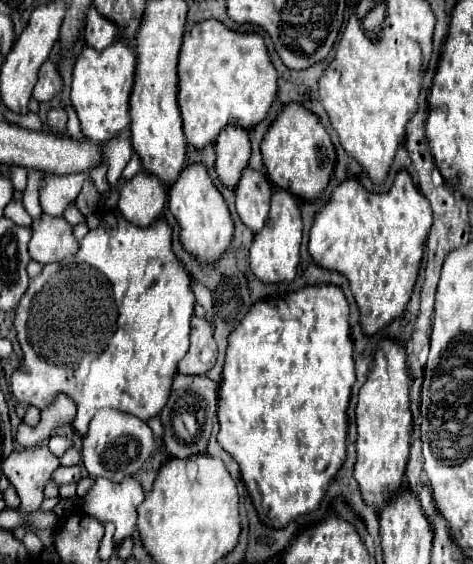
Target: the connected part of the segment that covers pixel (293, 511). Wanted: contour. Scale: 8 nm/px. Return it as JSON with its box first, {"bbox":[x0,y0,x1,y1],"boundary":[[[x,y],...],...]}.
{"bbox":[219,283,355,527],"boundary":[[[317,283],[285,297],[251,305],[243,325],[231,333],[219,383],[219,445],[239,463],[241,479],[253,499],[259,519],[283,527],[299,515],[313,513],[333,475],[345,459],[347,405],[355,383],[353,339],[349,331],[349,303],[337,285]]]}

